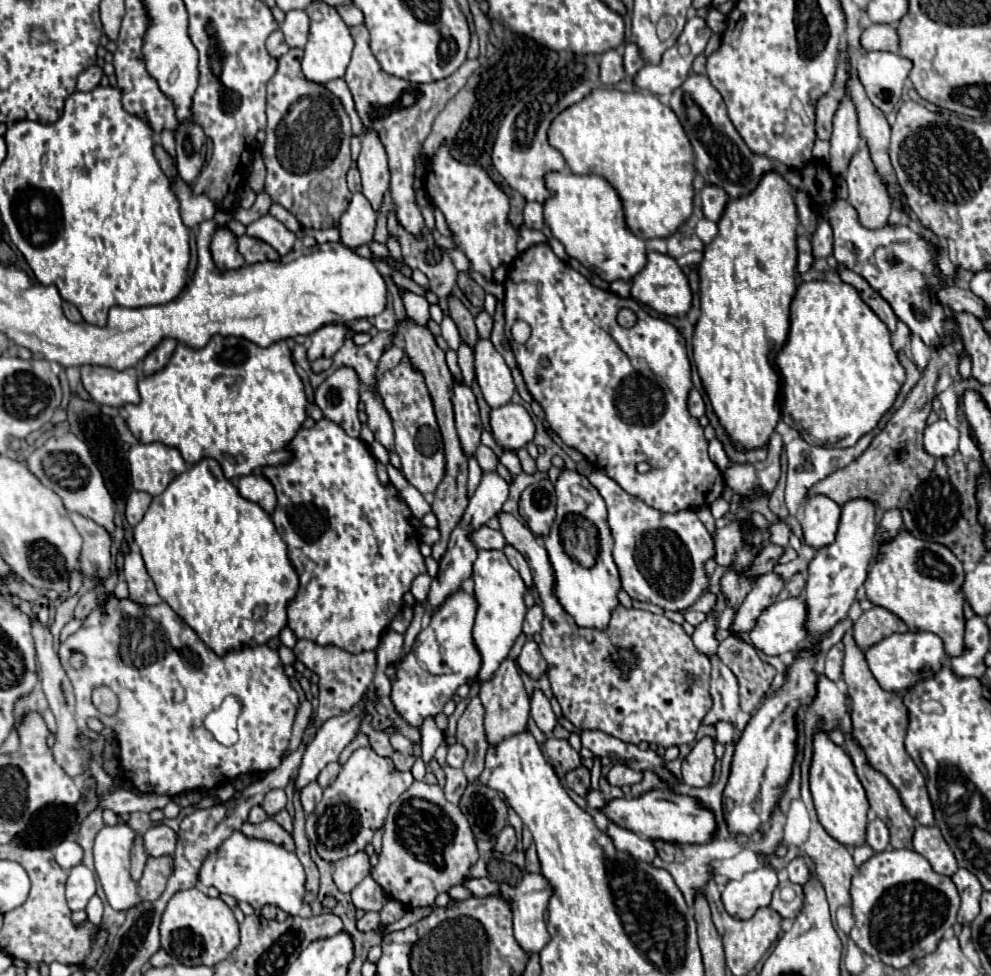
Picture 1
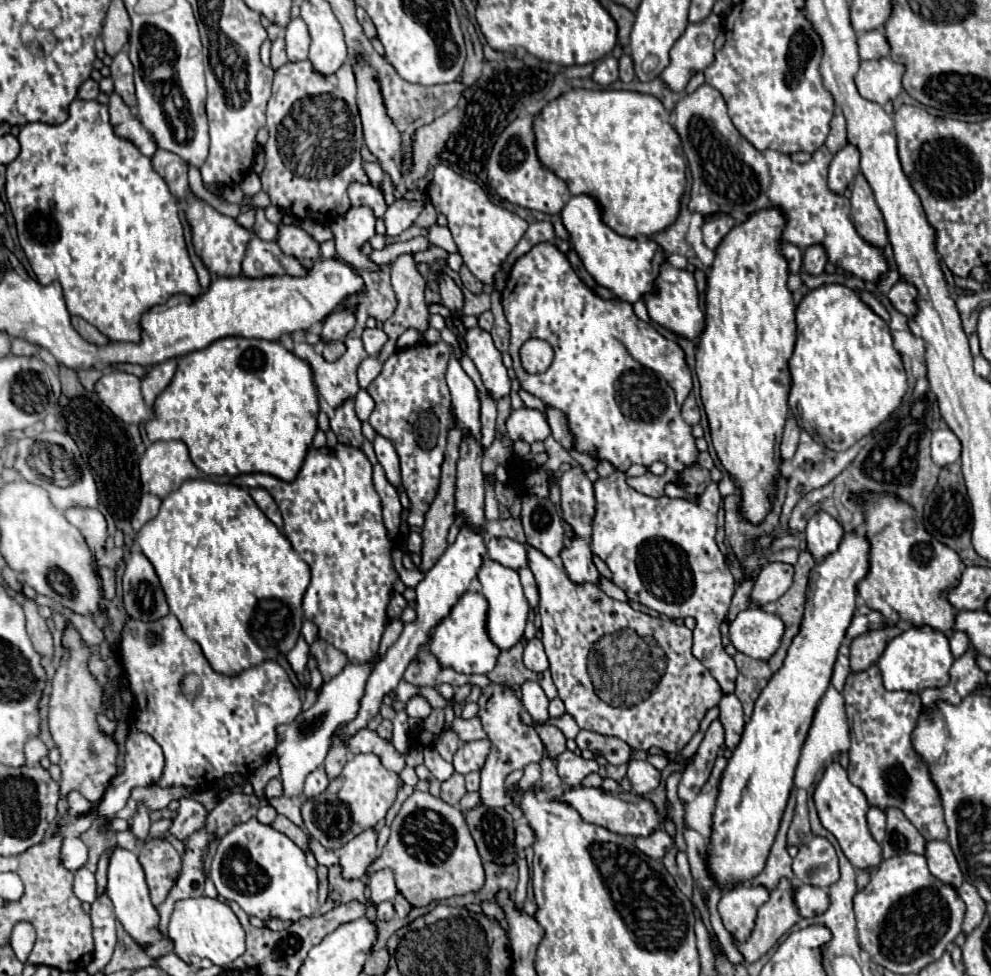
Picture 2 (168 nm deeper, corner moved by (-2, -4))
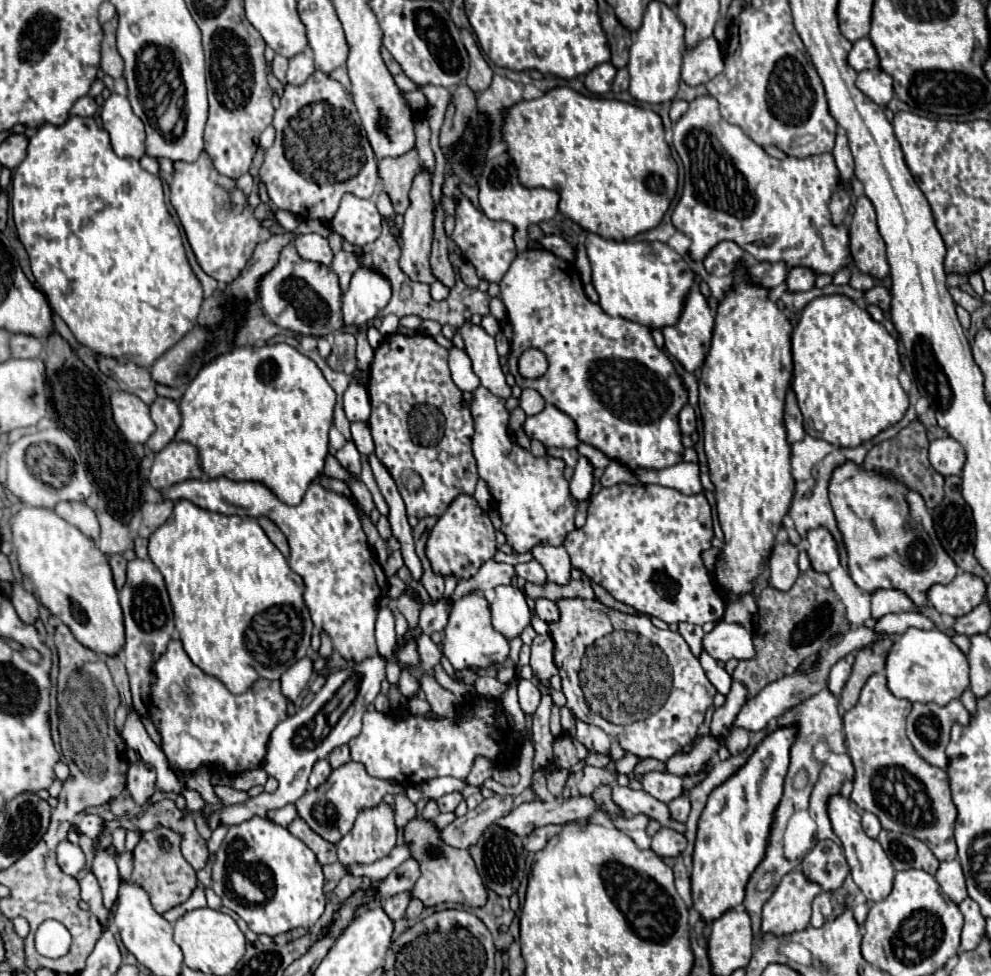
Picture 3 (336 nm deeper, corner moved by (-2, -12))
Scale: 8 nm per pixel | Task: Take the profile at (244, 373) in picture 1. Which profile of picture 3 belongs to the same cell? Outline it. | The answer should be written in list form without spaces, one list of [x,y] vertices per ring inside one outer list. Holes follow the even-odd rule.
[[[277,343],[277,345],[263,345],[263,347],[237,347],[229,353],[219,355],[217,359],[209,361],[207,365],[203,365],[203,369],[199,369],[199,373],[195,375],[195,379],[189,383],[189,387],[185,389],[185,395],[179,401],[179,411],[181,411],[181,427],[175,435],[175,441],[187,441],[191,445],[197,447],[199,453],[199,465],[205,471],[207,477],[227,477],[231,481],[259,481],[263,485],[267,485],[283,503],[287,505],[299,505],[309,483],[315,481],[319,477],[319,473],[323,471],[325,465],[325,455],[327,455],[327,447],[329,447],[329,427],[333,421],[333,407],[335,407],[335,391],[331,389],[331,385],[325,381],[321,369],[305,355],[301,355],[295,347],[287,345],[287,343]]]

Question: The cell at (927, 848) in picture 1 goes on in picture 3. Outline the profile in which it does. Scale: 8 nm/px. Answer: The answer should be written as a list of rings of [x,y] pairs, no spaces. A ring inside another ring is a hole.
[[[941,861],[937,873],[935,873],[935,879],[937,883],[941,885],[943,893],[955,901],[955,903],[961,903],[965,897],[967,897],[967,889],[965,889],[965,877],[963,877],[963,871],[961,871],[961,865],[959,861]]]

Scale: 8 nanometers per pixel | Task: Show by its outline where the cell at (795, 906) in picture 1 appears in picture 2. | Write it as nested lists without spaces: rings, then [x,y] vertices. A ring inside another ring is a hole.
[[[801,885],[795,891],[795,903],[797,903],[801,917],[815,917],[815,915],[821,915],[827,911],[829,895],[821,887]]]

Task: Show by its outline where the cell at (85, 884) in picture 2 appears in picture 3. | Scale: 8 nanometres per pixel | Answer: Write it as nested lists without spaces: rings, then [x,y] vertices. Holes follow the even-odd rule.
[[[85,871],[81,877],[79,877],[79,885],[81,885],[81,899],[89,905],[89,911],[101,921],[105,923],[107,921],[107,911],[103,907],[103,901],[101,901],[101,889],[99,889],[99,883],[95,879],[95,875],[91,871]]]

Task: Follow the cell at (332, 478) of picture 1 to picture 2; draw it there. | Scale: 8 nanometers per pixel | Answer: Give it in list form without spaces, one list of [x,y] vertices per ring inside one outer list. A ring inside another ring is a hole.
[[[337,445],[335,453],[323,449],[311,449],[295,481],[285,483],[267,473],[237,475],[231,479],[237,487],[261,487],[277,503],[283,521],[285,537],[297,555],[311,569],[311,583],[305,591],[302,608],[304,616],[319,627],[319,637],[331,643],[335,649],[345,653],[349,663],[361,665],[369,661],[379,651],[379,641],[387,625],[387,603],[393,593],[395,569],[391,561],[391,541],[387,539],[385,525],[381,519],[381,501],[371,483],[371,463],[361,449],[351,449],[349,445]]]

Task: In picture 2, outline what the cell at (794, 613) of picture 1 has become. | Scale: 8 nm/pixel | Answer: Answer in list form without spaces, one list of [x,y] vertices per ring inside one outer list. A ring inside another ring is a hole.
[[[759,607],[745,609],[735,617],[735,621],[729,621],[729,641],[737,651],[753,659],[771,657],[779,649],[783,633],[783,621]]]

